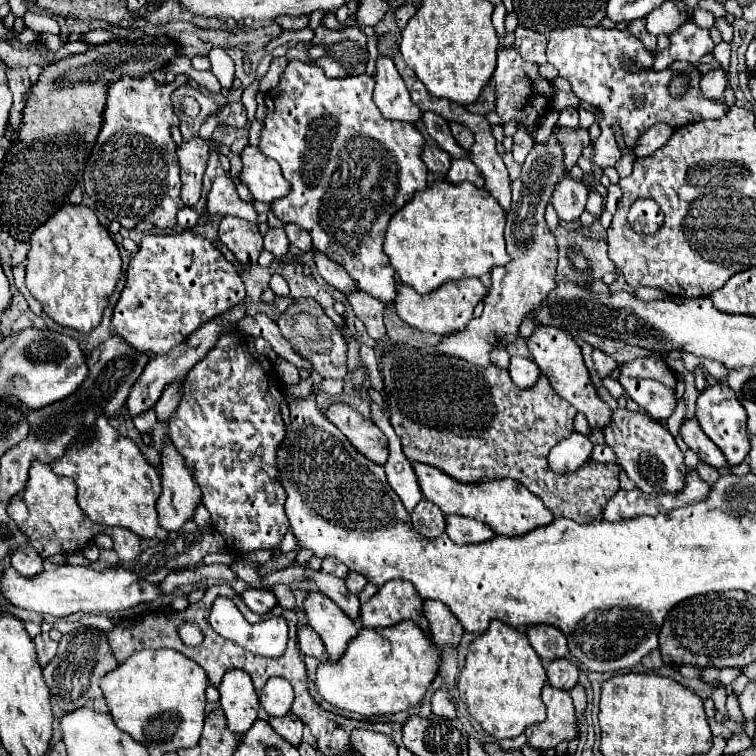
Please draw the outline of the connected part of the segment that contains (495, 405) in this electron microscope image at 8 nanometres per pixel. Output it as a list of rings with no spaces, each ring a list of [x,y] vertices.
[[[388,341],[384,353],[380,357],[384,393],[388,399],[388,419],[402,441],[402,451],[410,461],[420,461],[438,467],[440,471],[452,475],[458,481],[480,481],[480,479],[498,479],[512,477],[524,483],[536,497],[544,501],[544,505],[552,511],[554,519],[566,517],[578,523],[590,523],[602,519],[606,503],[620,489],[618,475],[620,467],[616,463],[592,463],[586,469],[576,473],[568,473],[566,477],[558,477],[548,471],[546,457],[548,451],[564,437],[570,435],[572,419],[576,409],[564,401],[548,383],[548,379],[540,377],[540,381],[532,389],[516,389],[506,369],[488,365],[478,367],[470,365],[464,359],[442,355],[434,351],[420,351],[404,343]]]

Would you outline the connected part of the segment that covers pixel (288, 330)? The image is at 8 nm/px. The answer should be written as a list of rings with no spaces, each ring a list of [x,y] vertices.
[[[306,297],[306,299],[298,299],[292,301],[284,315],[280,315],[280,319],[276,321],[280,327],[280,333],[286,337],[286,341],[292,345],[292,349],[308,359],[312,363],[312,369],[322,377],[322,379],[342,379],[348,371],[346,367],[346,341],[340,333],[340,329],[336,327],[336,323],[322,311],[322,307]]]

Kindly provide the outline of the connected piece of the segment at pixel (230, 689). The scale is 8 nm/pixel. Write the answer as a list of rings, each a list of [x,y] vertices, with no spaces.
[[[232,669],[224,675],[220,687],[220,707],[226,715],[228,729],[244,735],[258,717],[258,695],[248,673]]]

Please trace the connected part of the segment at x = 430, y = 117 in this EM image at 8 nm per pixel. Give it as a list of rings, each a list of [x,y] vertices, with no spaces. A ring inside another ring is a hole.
[[[426,111],[426,113],[422,115],[422,121],[424,121],[430,137],[438,143],[440,149],[444,149],[446,153],[450,153],[452,157],[466,157],[466,155],[468,155],[468,151],[464,151],[464,149],[456,143],[456,139],[452,137],[452,133],[450,133],[450,129],[448,129],[448,121],[446,121],[444,117]]]

